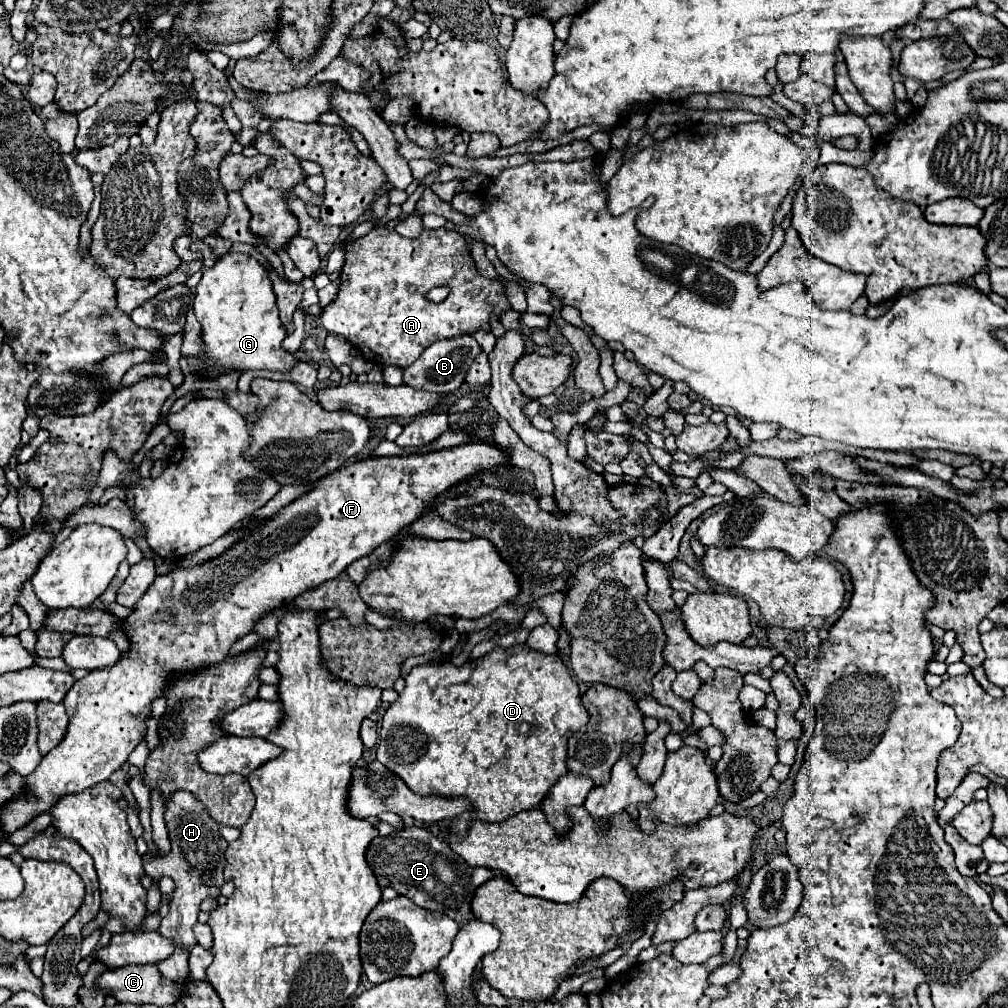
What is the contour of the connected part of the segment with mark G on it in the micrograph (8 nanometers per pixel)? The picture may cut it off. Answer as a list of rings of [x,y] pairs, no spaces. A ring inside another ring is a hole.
[[[229,251],[227,255],[219,257],[219,261],[205,271],[203,279],[195,287],[193,311],[201,323],[205,353],[197,359],[187,359],[191,373],[207,375],[209,369],[205,365],[213,365],[213,359],[217,363],[215,371],[219,375],[263,369],[289,373],[299,363],[295,353],[283,349],[281,345],[287,337],[287,329],[279,319],[273,283],[267,277],[263,265],[251,255]]]

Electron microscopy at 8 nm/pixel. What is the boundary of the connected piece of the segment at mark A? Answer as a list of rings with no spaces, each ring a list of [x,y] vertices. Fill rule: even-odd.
[[[385,225],[373,227],[367,235],[347,245],[345,265],[341,271],[339,293],[333,303],[329,303],[319,321],[329,333],[339,333],[349,339],[349,343],[371,363],[375,365],[397,365],[409,367],[419,359],[419,355],[435,341],[449,339],[459,333],[475,333],[477,329],[489,329],[489,313],[507,311],[507,295],[499,281],[485,279],[477,273],[475,261],[469,253],[465,239],[447,229],[423,229],[423,233],[415,239],[401,237],[393,229]],[[437,285],[447,285],[451,289],[449,297],[435,305],[425,299],[425,293]]]

